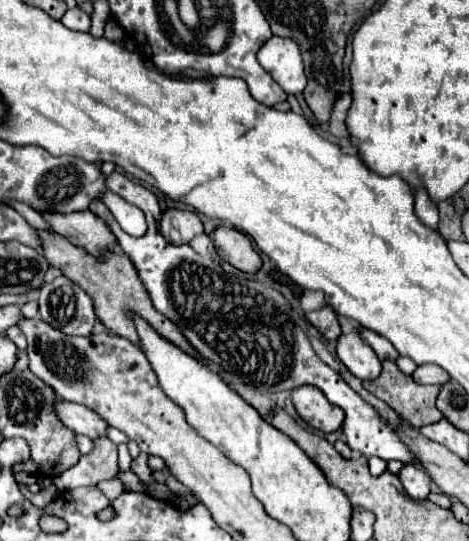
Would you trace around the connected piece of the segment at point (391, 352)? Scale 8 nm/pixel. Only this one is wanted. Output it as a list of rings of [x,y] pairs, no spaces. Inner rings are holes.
[[[357,327],[359,329],[359,335],[373,347],[373,351],[377,353],[377,357],[383,361],[383,359],[391,359],[391,361],[395,361],[397,357],[399,357],[399,353],[397,353],[397,349],[385,339],[385,337],[381,337],[379,333],[375,333],[375,331],[369,331],[369,329],[365,329],[365,327]]]

